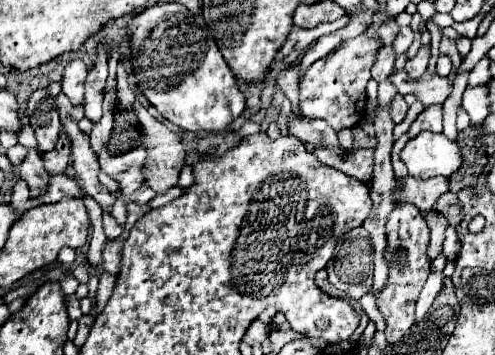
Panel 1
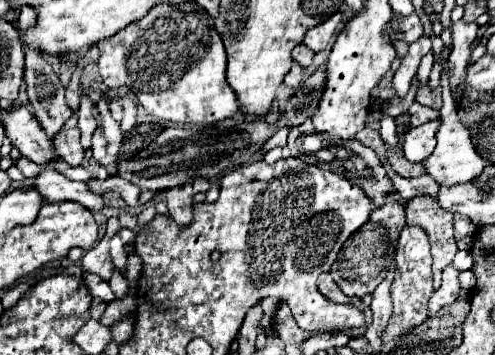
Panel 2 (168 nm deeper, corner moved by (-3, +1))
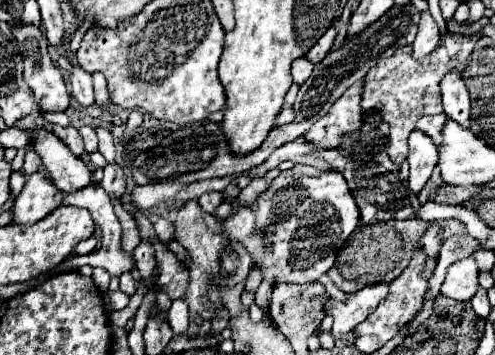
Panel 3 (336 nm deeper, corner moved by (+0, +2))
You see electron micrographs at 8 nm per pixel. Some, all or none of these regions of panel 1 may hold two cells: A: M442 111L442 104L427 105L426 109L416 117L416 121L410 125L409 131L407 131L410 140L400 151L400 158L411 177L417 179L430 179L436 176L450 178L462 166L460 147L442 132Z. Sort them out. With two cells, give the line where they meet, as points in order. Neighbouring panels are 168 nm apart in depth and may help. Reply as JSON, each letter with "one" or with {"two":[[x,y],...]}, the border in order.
{"A":{"two":[[441,132],[424,129],[416,136],[410,138]]}}

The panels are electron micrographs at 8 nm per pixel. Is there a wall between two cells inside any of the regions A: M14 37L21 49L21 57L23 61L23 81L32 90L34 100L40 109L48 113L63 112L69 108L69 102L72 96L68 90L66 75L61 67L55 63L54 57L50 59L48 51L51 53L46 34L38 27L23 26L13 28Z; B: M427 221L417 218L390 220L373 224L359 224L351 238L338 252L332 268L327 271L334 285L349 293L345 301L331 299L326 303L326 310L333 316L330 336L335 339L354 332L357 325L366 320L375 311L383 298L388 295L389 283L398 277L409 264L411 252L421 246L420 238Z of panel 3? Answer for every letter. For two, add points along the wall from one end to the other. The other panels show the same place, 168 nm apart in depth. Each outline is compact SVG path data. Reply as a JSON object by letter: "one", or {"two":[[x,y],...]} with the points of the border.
{"A":"one","B":{"two":[[388,284],[370,284],[350,294]]}}

